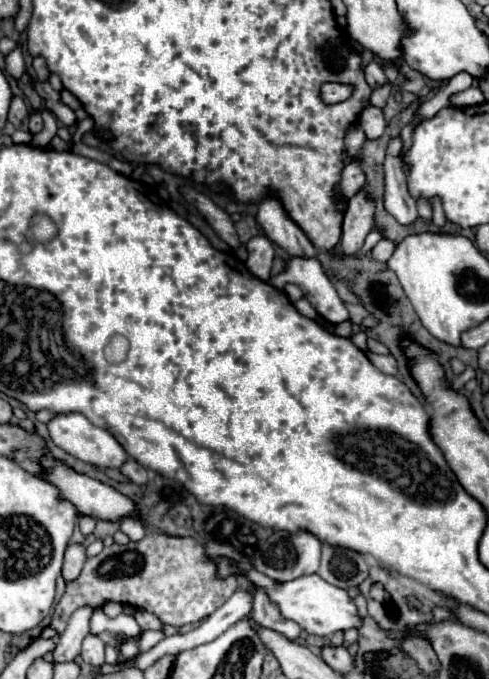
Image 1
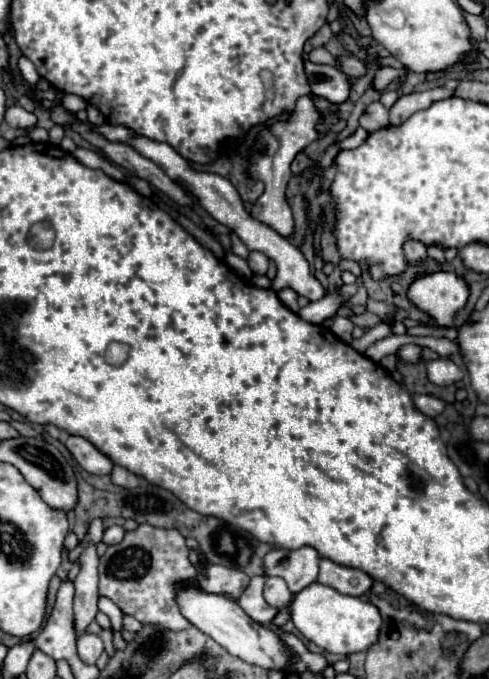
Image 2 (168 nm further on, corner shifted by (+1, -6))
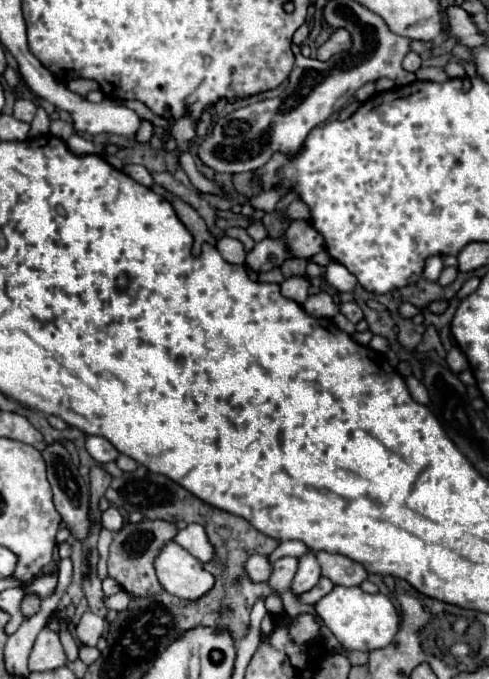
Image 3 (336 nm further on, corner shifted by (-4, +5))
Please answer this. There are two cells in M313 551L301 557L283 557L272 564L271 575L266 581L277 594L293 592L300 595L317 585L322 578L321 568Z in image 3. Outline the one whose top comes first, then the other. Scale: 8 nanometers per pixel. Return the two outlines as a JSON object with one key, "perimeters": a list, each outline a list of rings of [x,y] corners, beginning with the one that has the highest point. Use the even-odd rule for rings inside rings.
{"perimeters":[[[[309,550],[305,555],[298,558],[298,568],[291,585],[291,591],[295,595],[300,595],[304,591],[312,589],[322,578],[321,568],[315,555],[313,551]]],[[[283,557],[272,564],[271,575],[266,581],[277,594],[291,592],[291,585],[298,568],[298,557]]]]}

